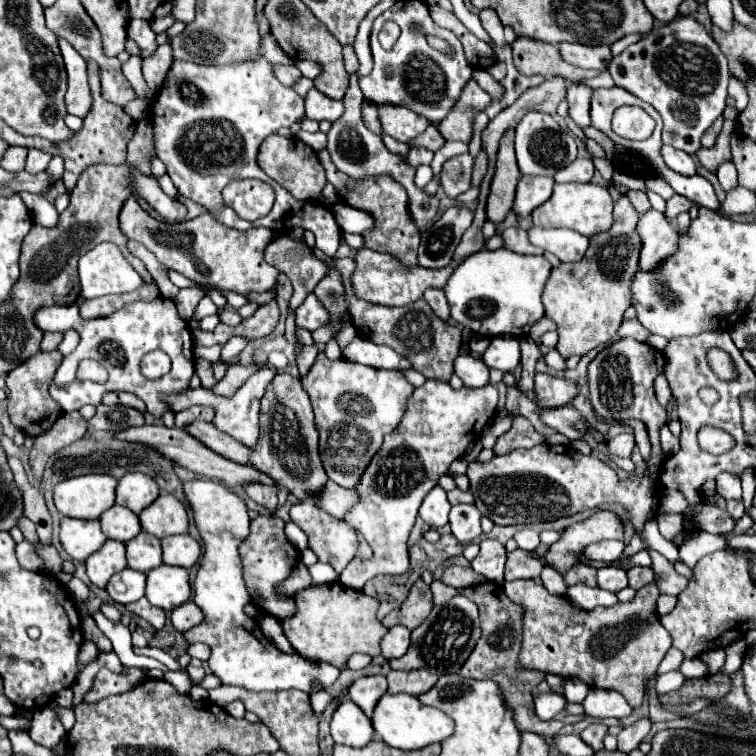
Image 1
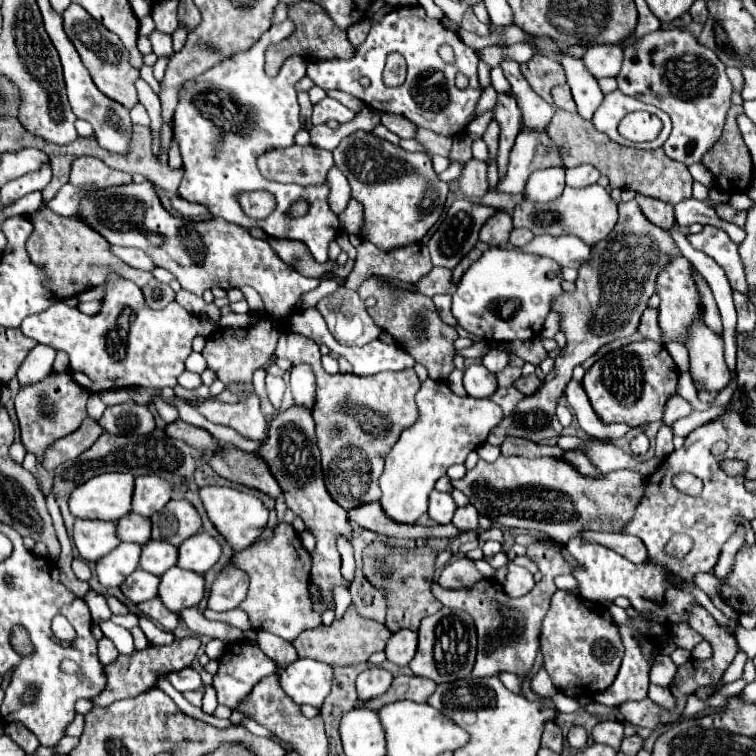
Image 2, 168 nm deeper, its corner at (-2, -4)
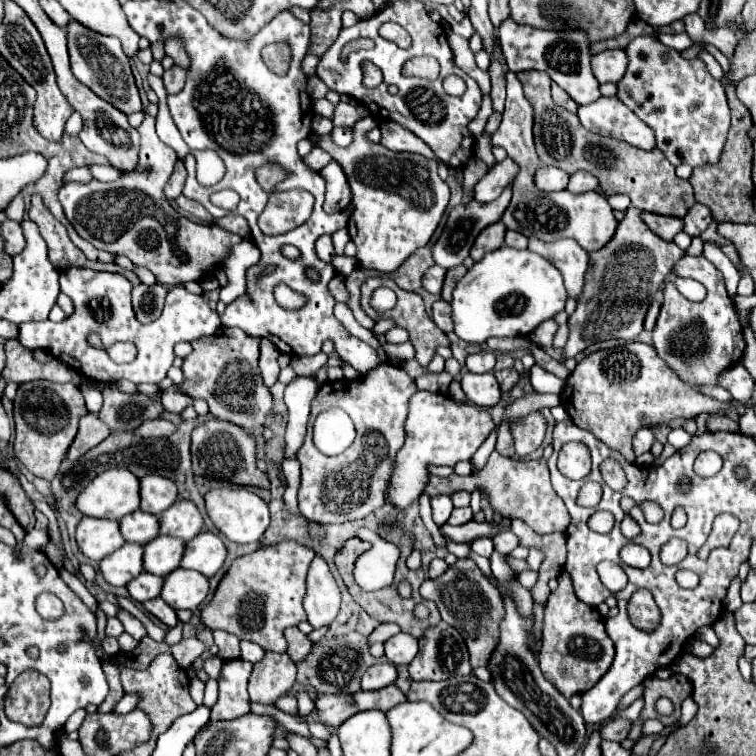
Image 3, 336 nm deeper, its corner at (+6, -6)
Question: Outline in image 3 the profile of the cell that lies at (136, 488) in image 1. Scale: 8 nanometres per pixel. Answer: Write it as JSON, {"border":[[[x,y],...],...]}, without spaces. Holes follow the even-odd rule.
{"border":[[[147,475],[141,479],[141,509],[153,515],[161,515],[179,499],[177,487],[169,477]]]}

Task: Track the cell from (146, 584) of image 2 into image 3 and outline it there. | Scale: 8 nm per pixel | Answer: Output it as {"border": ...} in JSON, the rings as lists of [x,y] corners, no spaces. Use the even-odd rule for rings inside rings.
{"border":[[[143,571],[141,575],[137,575],[133,581],[129,581],[127,589],[129,589],[129,595],[133,601],[149,601],[153,597],[157,597],[161,593],[161,587],[163,587],[163,579],[159,575],[153,575],[153,573],[147,573]]]}

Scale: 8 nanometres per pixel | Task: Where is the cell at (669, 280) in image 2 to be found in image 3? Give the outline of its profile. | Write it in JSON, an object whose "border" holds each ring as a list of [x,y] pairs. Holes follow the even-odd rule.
{"border":[[[685,255],[677,265],[675,265],[675,273],[679,277],[691,277],[695,281],[701,281],[707,287],[707,297],[701,303],[693,303],[689,299],[685,299],[677,289],[663,289],[663,305],[661,305],[661,313],[657,319],[657,325],[653,329],[653,347],[657,349],[657,355],[679,375],[679,379],[683,383],[687,383],[693,389],[699,389],[703,385],[717,385],[717,377],[729,369],[731,365],[737,365],[743,357],[745,351],[745,339],[743,339],[743,329],[741,329],[741,321],[739,315],[735,311],[733,301],[727,295],[725,283],[721,273],[705,259],[705,257],[691,257]]]}

